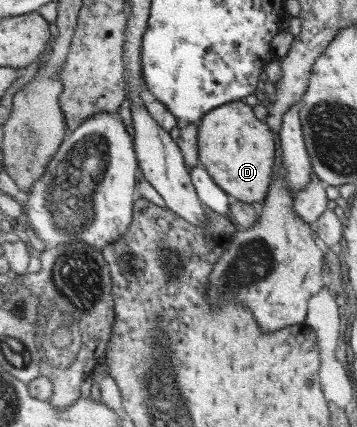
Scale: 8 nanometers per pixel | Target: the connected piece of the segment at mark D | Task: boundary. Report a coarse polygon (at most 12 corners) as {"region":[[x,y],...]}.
{"region":[[244,100],[199,124],[199,155],[218,186],[262,204],[278,138]]}

